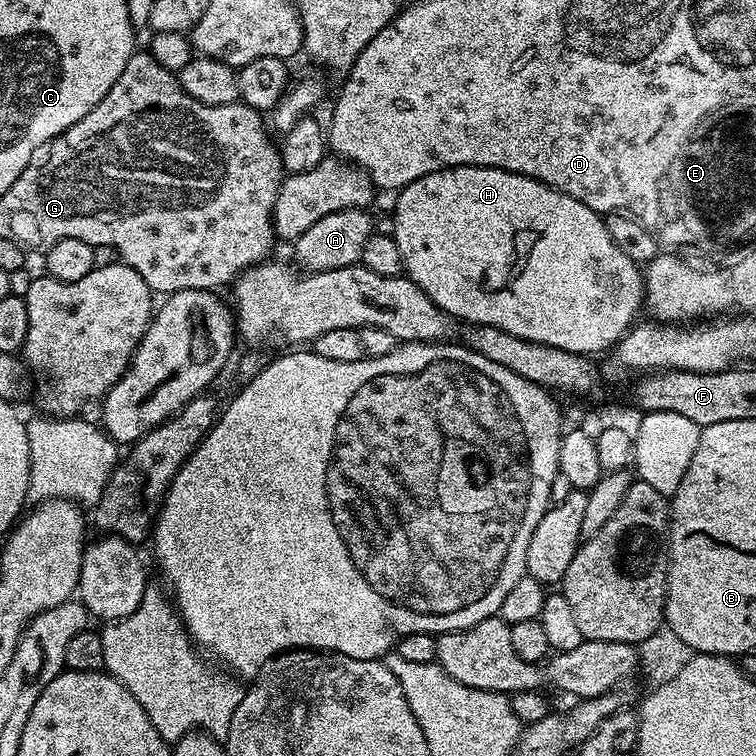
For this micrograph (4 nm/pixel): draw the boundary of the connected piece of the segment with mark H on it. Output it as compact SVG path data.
M467 164L466 166L458 166L457 168L443 168L437 172L426 174L414 182L410 182L406 187L399 189L399 191L395 193L395 196L396 213L392 216L392 228L390 227L390 235L398 242L398 250L402 250L404 272L406 273L408 279L414 281L414 283L420 287L420 289L424 291L425 294L427 294L427 296L429 296L430 299L433 300L441 310L443 310L443 312L448 313L449 317L456 319L457 316L460 320L468 320L464 322L467 322L469 325L485 324L486 326L494 326L498 330L506 330L506 334L514 334L523 340L554 346L560 350L583 352L585 354L593 354L592 352L604 352L607 348L608 351L615 349L617 342L619 342L624 335L627 334L629 328L633 327L633 325L637 323L638 317L636 317L636 315L639 314L640 308L642 312L642 305L645 303L644 280L642 277L641 265L634 263L630 258L626 258L626 254L622 254L622 250L618 250L618 246L614 242L614 238L610 238L610 230L608 229L605 217L601 215L601 213L594 211L594 209L590 206L586 206L582 202L578 202L574 198L570 198L570 194L559 192L557 188L546 186L542 182L538 182L529 176L514 174L513 172L502 170L501 168L480 168L477 164Z

